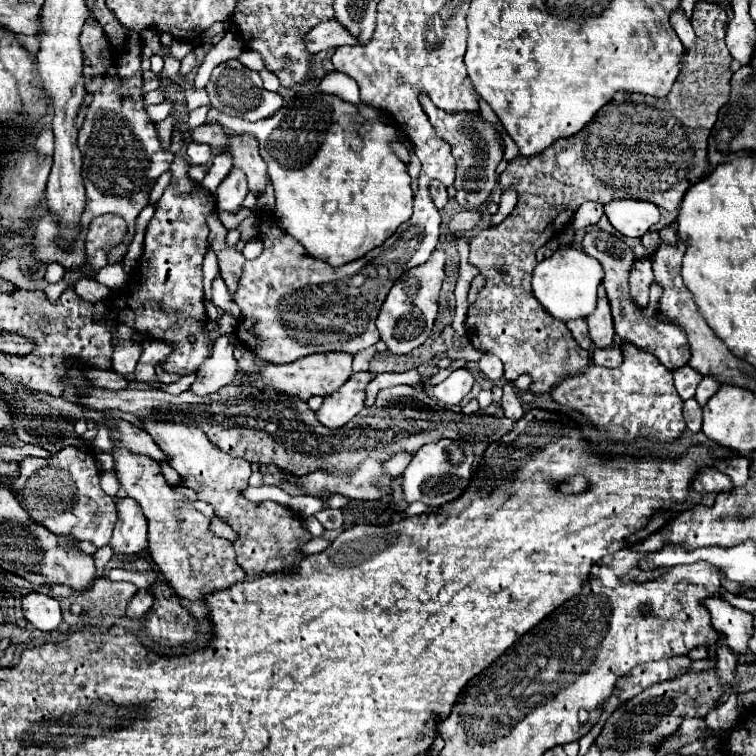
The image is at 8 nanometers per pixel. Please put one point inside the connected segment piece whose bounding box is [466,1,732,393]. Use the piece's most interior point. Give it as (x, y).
(640, 147)

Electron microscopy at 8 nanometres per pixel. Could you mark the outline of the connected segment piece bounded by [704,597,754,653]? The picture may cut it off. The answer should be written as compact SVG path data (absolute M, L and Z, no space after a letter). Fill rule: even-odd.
M710 597L704 601L706 609L710 611L712 625L720 631L726 639L726 645L736 653L744 653L748 649L748 639L752 637L752 615L732 607L728 601L720 597Z

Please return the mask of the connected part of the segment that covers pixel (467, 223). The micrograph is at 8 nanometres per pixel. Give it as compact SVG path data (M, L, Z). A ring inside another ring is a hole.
M460 211L460 213L456 213L456 215L452 215L452 219L448 221L448 229L450 229L450 233L452 235L464 235L466 231L472 231L476 225L478 225L478 221L482 219L482 213L480 211Z

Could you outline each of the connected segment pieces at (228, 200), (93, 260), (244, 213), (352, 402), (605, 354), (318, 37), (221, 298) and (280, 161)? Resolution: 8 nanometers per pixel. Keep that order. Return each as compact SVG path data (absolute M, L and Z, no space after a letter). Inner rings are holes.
M232 169L228 177L218 185L216 189L216 207L218 211L230 211L234 213L244 197L248 195L248 185L246 185L246 175L242 169Z
M100 215L90 223L90 233L86 239L88 263L92 269L100 271L108 265L108 251L112 245L120 245L126 235L126 225L118 215Z
M241 208L240 211L235 214L230 214L229 212L220 212L219 219L227 231L231 231L236 229L241 221L250 215L250 211L251 209Z
M352 373L352 377L334 393L324 397L316 419L328 429L340 429L364 409L364 387L372 381L370 373Z
M612 345L612 347L606 347L606 349L594 349L592 351L592 363L596 365L602 365L602 367L616 367L620 365L622 361L622 351L620 347Z
M324 21L320 25L316 25L316 29L312 29L312 33L308 33L308 37L304 39L306 49L314 55L320 51L332 51L340 45L356 45L356 37L352 37L342 25L338 25L336 21Z
M220 277L214 279L214 285L212 285L212 303L222 311L222 313L228 313L232 315L236 321L240 321L240 307L234 303L234 299L228 295L228 289L224 285L224 281Z
M320 91L298 93L276 115L252 123L252 127L248 131L252 131L252 135L258 139L258 143L260 143L260 155L268 163L268 173L270 173L270 179L272 179L272 185L274 185L274 193L276 193L276 211L274 211L276 225L284 233L288 233L294 239L298 239L298 243L302 243L312 257L322 259L322 261L326 261L332 267L346 265L346 263L350 263L354 259L360 259L362 255L366 255L374 247L382 245L398 229L398 225L402 225L404 221L410 219L410 215L412 215L412 199L414 199L412 187L410 187L410 175L408 175L406 165L398 159L398 155L390 147L390 141L396 137L396 129L392 125L386 125L386 123L378 121L378 119L374 119L370 123L368 119L364 119L360 115L360 111L358 111L356 105L352 105L348 101L342 101L340 97L330 95L330 93L320 93Z

